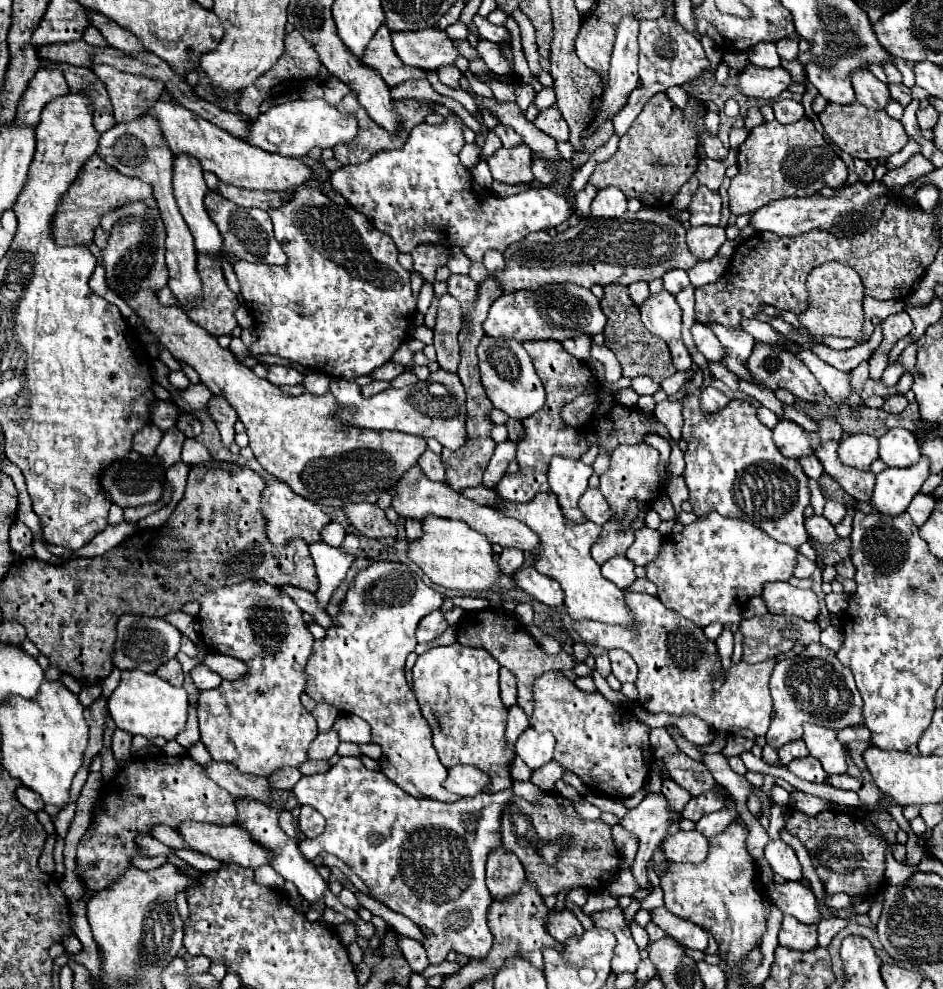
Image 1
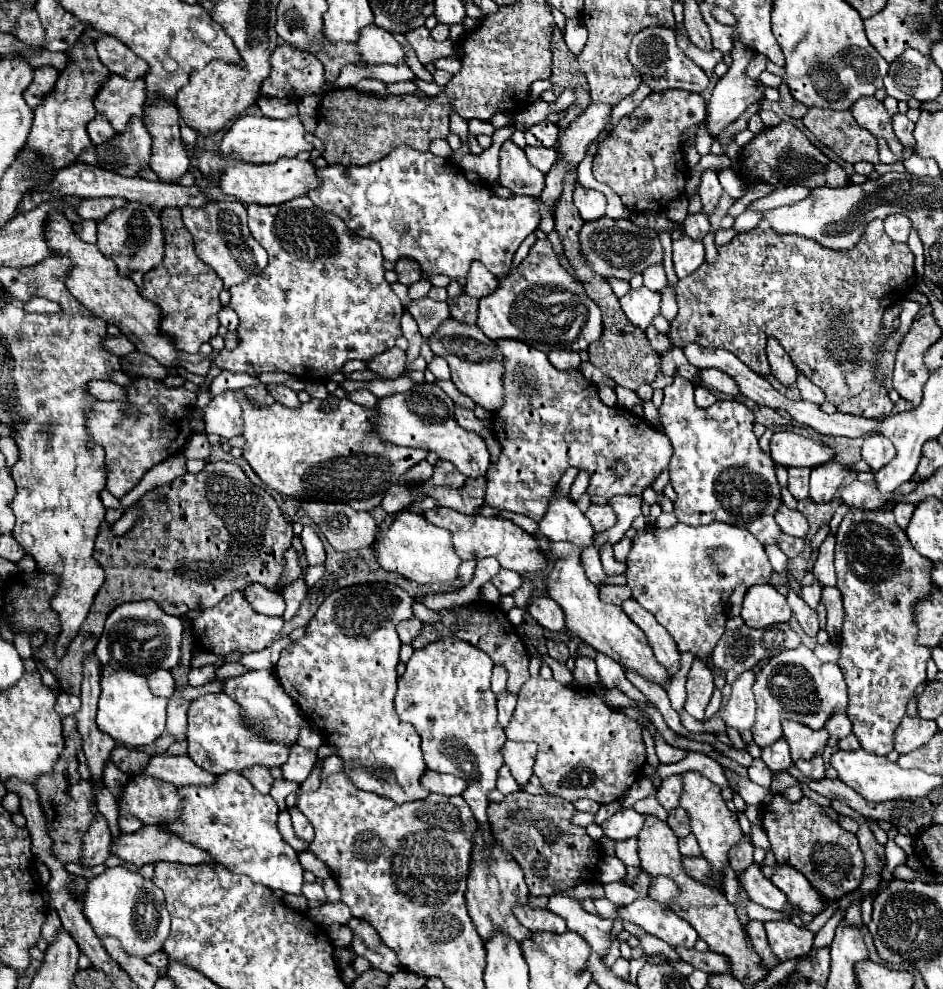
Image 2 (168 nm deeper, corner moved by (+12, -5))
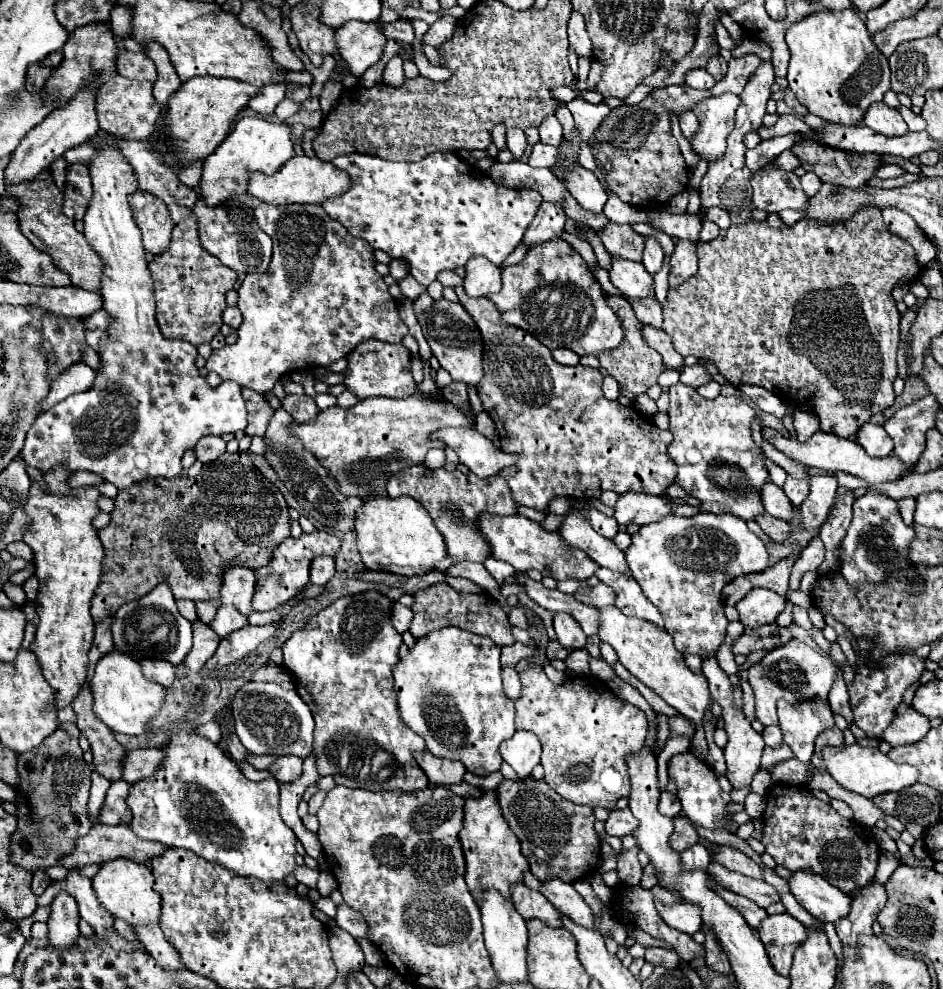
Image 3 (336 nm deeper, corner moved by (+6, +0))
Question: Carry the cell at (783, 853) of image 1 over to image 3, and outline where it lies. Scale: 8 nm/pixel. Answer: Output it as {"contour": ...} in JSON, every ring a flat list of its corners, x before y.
{"contour":[[796,871,790,875,788,885,796,901,818,921,834,923,850,911,852,899,820,875]]}

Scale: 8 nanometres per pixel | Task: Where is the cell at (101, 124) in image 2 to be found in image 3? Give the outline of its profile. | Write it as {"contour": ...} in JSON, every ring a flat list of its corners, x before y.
{"contour":[[98,131,98,137,110,141,134,167,140,189,142,191,156,191,156,195,168,205,170,217,174,221,172,241,168,245,170,257,154,257,148,265,152,279,154,279,154,297,156,297,156,321,164,337,182,339,192,345,210,343,222,327,222,311,226,309,224,293,234,287,238,275,222,265,216,257,206,253,198,241,196,217,192,211,198,195,194,189,186,187,172,167,158,161,158,155,150,149,148,141,128,141,120,137,112,137,110,133]]}

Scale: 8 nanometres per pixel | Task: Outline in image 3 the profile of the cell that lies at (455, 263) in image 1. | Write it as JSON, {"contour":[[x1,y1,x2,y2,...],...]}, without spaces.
{"contour":[[462,287,454,289,464,309,474,317,484,339,484,381,478,385,480,399,486,413,496,423,500,445,504,453,516,455,516,465,502,469,512,499,518,505,532,507,548,513,548,505,554,497,592,499,604,491,622,493,648,493,664,495,666,487,676,479,676,463,668,457,668,445,672,441,670,431,662,431,642,413,636,415,634,407,624,407,618,401,608,401,602,393,602,373,592,367,558,365,546,345,536,341,524,329,500,323,500,313,486,297,468,297]]}

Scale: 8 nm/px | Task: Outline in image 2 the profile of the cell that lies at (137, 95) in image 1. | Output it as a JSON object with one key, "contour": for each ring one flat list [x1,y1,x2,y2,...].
{"contour":[[110,76,94,100,96,112,104,114,116,132,124,132,132,118,142,118,146,102,146,82,142,78,130,82]]}

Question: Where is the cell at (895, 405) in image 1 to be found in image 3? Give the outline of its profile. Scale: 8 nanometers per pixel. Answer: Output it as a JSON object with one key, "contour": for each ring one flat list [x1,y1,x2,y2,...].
{"contour":[[876,207,860,209,850,221,822,225,812,219,798,221,794,225,784,225,776,213,768,215,762,223,742,223,732,225,724,237,716,237,714,241,702,243,698,241,698,273,692,275,688,281,678,285,676,289,668,291,668,301,664,307,664,323,662,329,672,337,672,343,680,355,696,355,714,361,720,373,730,379,732,385,752,383,760,385,772,393,776,393,782,401,800,407,804,411,814,411,820,417,822,429,826,433,834,433,838,437,852,437,876,411,888,409,896,393,892,383,896,379,896,349,898,349,898,335,900,335,900,313,896,309,896,301,892,299,892,289,900,281,914,283,920,275,920,265,916,261,916,253,912,245,890,233,882,221,882,213]]}

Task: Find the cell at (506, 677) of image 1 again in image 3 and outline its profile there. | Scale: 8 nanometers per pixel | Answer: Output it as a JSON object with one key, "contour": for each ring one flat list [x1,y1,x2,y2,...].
{"contour":[[516,643,516,645,508,645,508,647,502,647,502,667,514,667,520,659,524,657,532,657,536,649,532,649,532,645,524,645,524,643]]}

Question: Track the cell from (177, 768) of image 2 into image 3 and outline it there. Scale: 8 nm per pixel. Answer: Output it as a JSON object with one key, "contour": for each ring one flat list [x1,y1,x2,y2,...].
{"contour":[[140,749,140,751,128,751,124,759,124,781,136,783,142,779,150,779,156,775,156,769,160,769,166,753,162,749]]}

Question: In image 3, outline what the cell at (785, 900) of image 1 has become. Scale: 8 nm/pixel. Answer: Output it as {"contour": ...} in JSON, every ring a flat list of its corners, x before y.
{"contour":[[718,847,716,849,716,855,714,855,714,861,722,863,726,869,730,871,738,871,742,875,748,875,752,879,764,879,762,873,762,865,756,863,754,859,750,859,748,855,744,855,742,851,738,849,732,849,732,847]]}

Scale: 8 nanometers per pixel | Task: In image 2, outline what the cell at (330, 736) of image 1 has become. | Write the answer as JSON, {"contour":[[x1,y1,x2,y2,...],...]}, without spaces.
{"contour":[[294,744,288,752,288,760,282,766,284,780,302,784,308,778,308,774,312,772,314,762,316,762,316,752,310,752,310,750]]}

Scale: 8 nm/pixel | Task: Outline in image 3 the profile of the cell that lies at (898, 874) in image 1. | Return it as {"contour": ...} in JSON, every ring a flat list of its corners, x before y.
{"contour":[[882,853,880,855,880,861,878,861,878,871,874,875,874,881,884,885,898,867,900,867,900,861,892,853]]}

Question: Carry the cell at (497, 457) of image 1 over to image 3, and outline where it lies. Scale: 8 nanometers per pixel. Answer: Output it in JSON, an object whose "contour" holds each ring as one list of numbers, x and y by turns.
{"contour":[[414,465,408,469,402,469,396,477,388,481,388,495,392,499,400,495,408,495,424,505,424,509,434,519,434,525,444,533,448,555,452,555,458,561,478,561,484,563,484,559,490,555,490,549,480,533,476,533,474,521,480,513,494,513,494,515,514,515,516,503,510,495,510,489,506,481,498,475,480,479,474,473,462,473,462,471,446,471,446,469,428,469,426,465]]}

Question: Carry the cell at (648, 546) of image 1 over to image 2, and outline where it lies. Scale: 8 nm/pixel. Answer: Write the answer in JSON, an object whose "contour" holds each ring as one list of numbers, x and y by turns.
{"contour":[[622,538,620,542,616,542,614,544,614,556,616,556,616,560,624,562,626,556,628,556,628,552,630,552,630,546,632,546,632,542,628,538]]}

